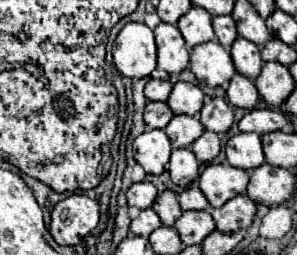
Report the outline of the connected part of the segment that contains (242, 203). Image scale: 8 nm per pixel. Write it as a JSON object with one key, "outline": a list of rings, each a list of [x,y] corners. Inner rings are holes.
{"outline":[[[245,195],[233,197],[219,209],[209,209],[217,229],[223,233],[247,229],[253,223],[255,211],[257,211],[257,205],[253,201],[249,201],[249,197],[245,197]]]}

